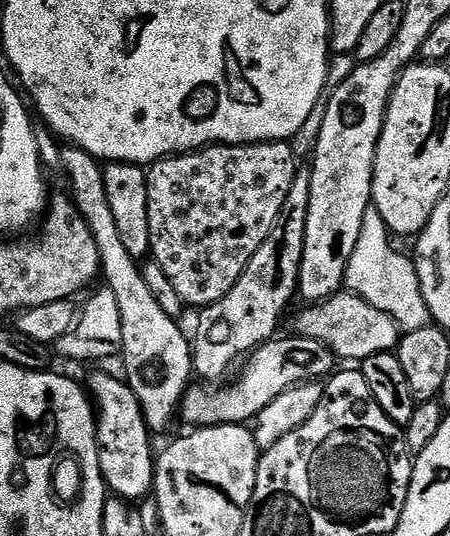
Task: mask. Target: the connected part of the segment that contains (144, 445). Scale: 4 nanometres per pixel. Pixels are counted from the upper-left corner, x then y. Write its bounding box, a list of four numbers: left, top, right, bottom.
[85,372,157,502]

